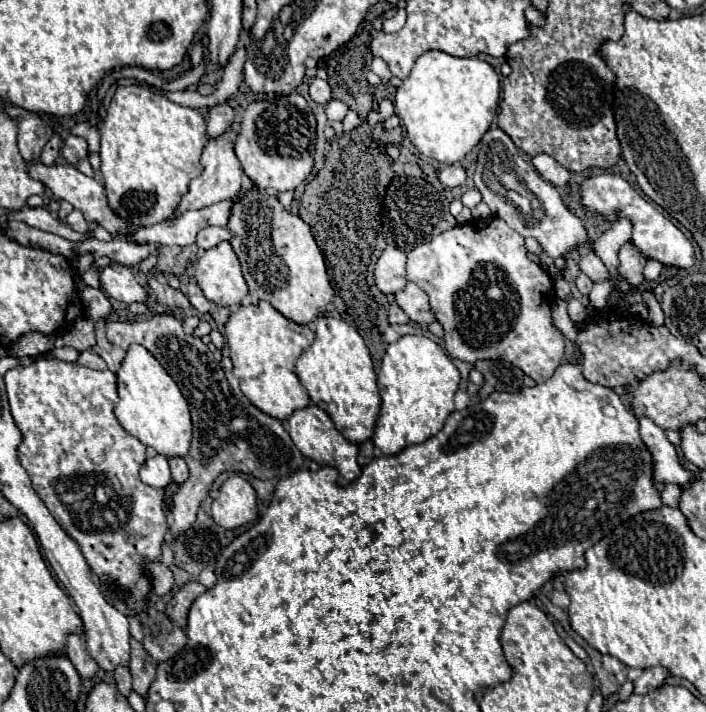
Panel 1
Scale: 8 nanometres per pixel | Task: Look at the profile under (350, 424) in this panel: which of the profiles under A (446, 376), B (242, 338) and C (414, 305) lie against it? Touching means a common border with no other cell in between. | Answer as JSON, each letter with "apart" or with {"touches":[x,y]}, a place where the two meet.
{"A":{"touches":[380,402]},"B":{"touches":[295,369]},"C":"apart"}

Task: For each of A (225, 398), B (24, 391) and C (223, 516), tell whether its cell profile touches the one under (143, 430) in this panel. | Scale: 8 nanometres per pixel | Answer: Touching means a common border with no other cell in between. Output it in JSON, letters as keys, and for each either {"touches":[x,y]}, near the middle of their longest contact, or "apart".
{"A":{"touches":[174,382]},"B":{"touches":[118,419]},"C":"apart"}

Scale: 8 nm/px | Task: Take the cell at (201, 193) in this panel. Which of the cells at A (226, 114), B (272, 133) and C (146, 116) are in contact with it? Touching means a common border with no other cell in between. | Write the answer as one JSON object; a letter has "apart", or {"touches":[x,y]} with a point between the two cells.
{"A":{"touches":[222,133]},"B":{"touches":[238,157]},"C":{"touches":[193,178]}}

